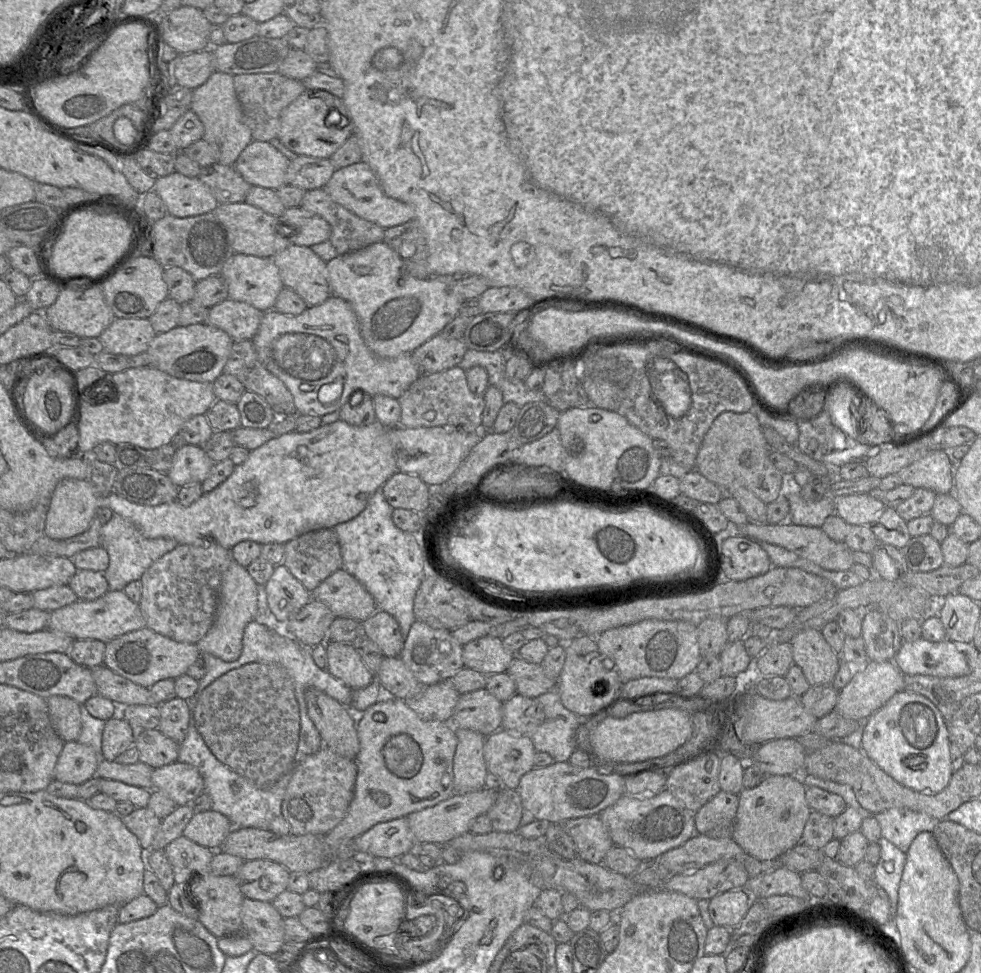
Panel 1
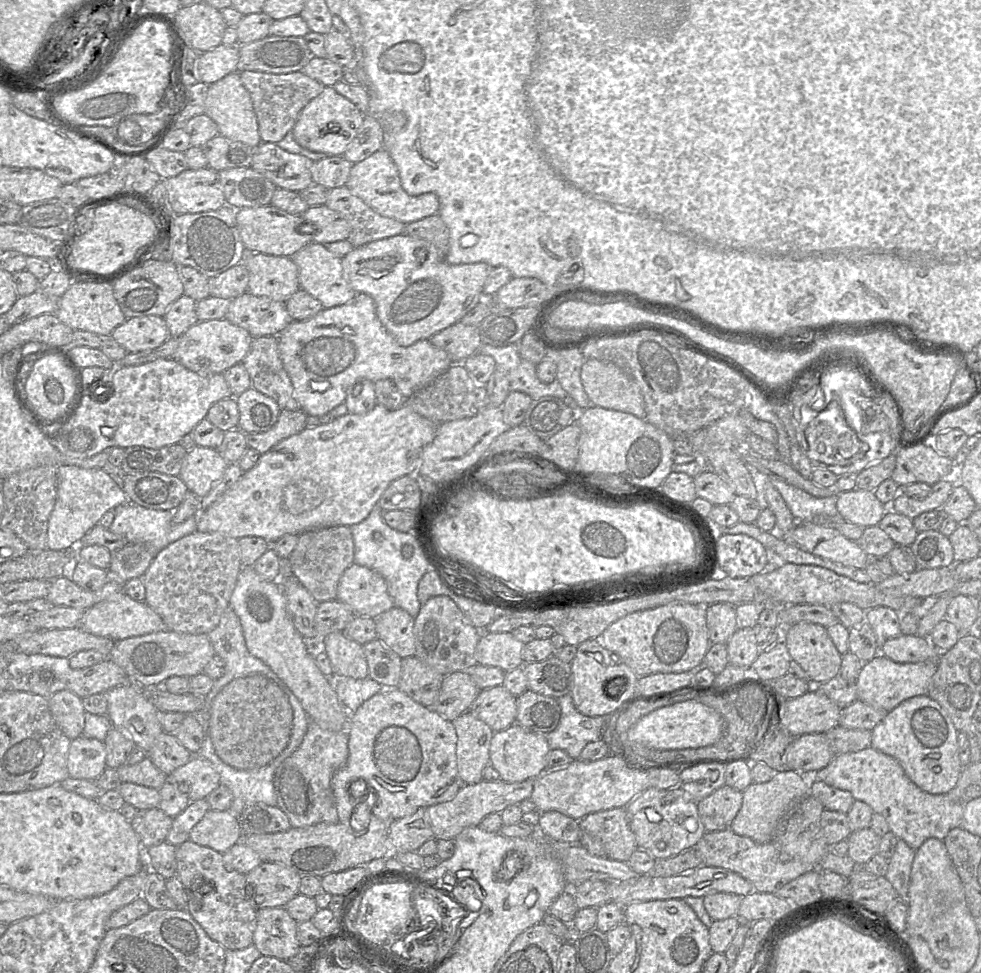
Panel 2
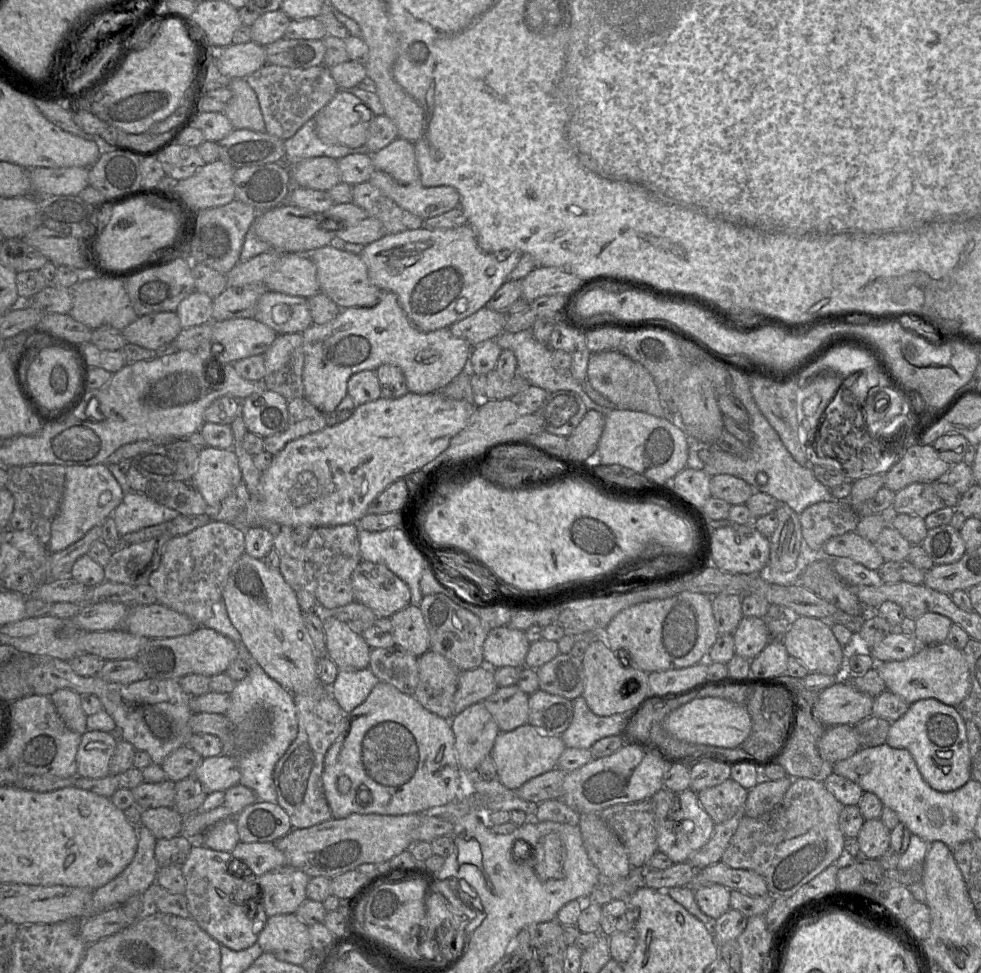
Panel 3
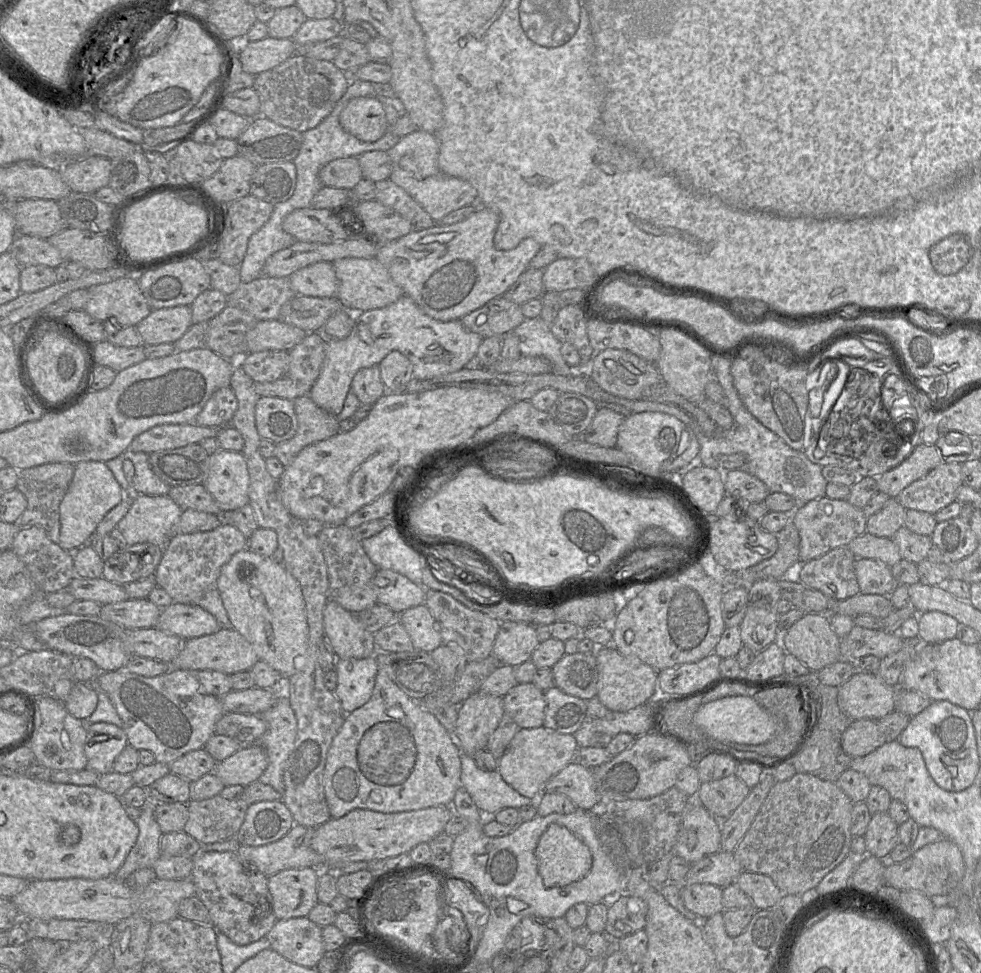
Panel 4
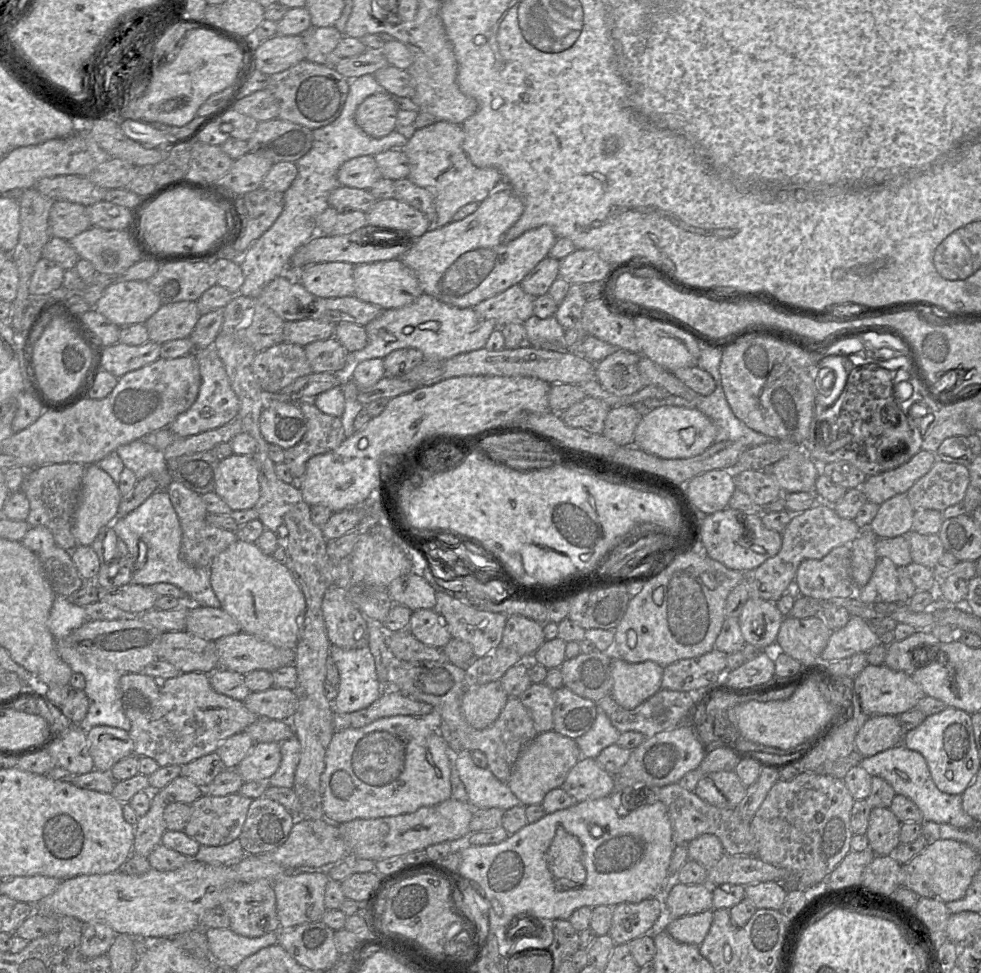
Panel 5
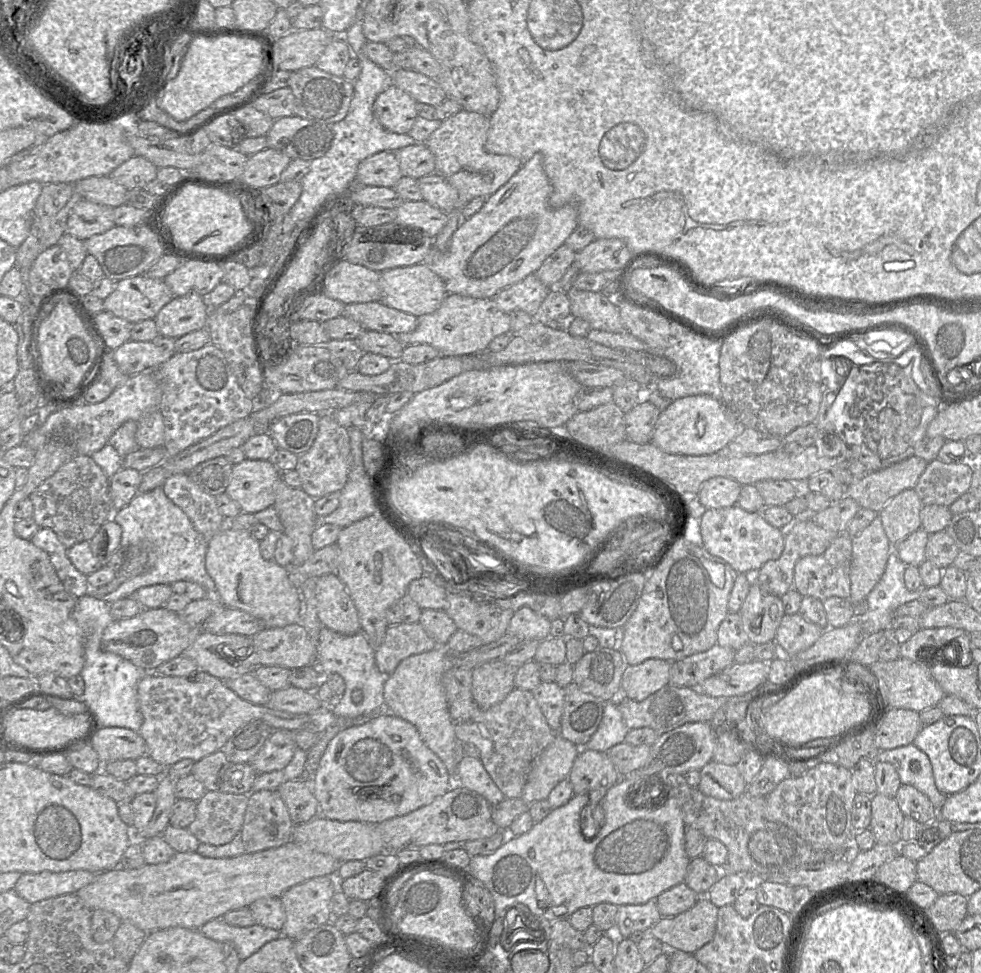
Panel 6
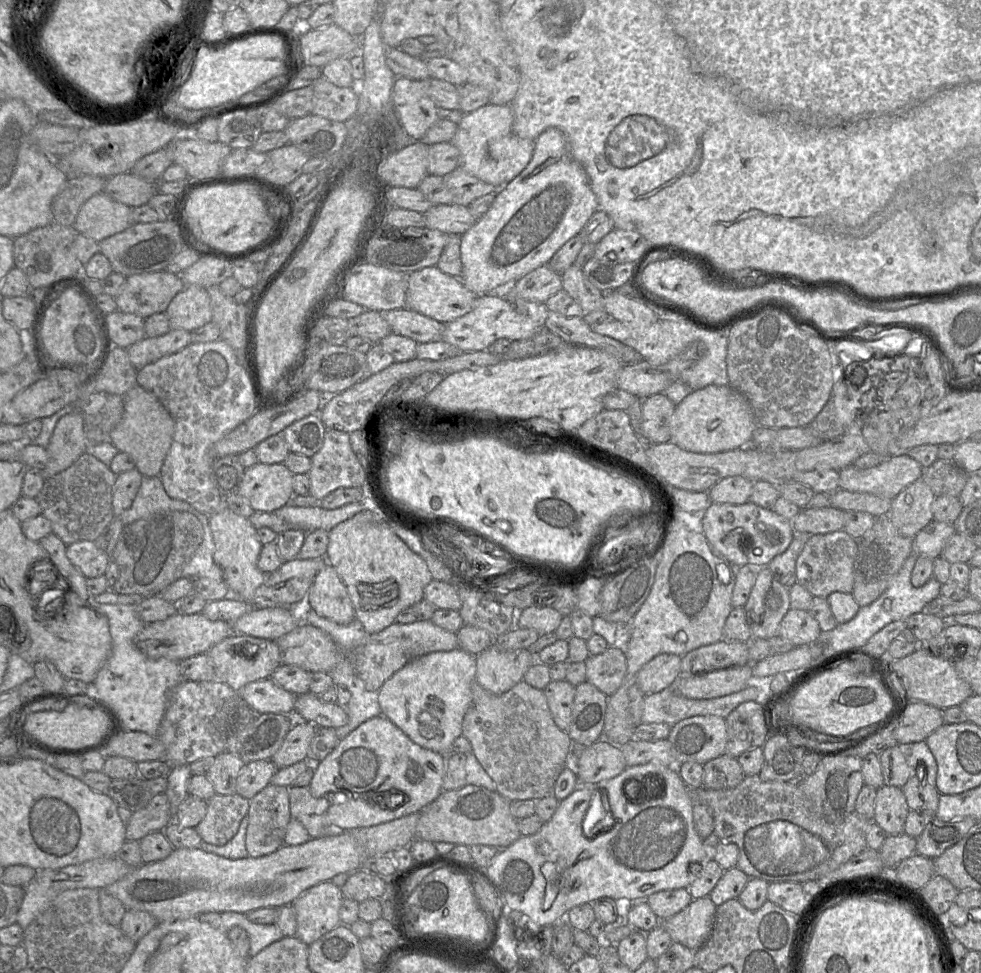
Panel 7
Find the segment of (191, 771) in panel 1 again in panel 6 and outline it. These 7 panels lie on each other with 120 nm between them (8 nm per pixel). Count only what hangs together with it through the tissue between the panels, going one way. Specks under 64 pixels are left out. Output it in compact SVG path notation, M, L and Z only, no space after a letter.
M274 730L248 763L258 774L283 770L293 758L296 748L293 731Z

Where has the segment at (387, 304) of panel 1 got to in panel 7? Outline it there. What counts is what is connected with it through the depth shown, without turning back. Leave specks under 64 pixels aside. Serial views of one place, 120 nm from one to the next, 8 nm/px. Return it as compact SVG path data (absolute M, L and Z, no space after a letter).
M550 127L535 140L532 158L525 169L499 188L489 210L461 235L462 274L459 279L477 296L502 292L529 272L548 264L569 239L579 234L597 210L598 200L584 168L570 155L564 133Z

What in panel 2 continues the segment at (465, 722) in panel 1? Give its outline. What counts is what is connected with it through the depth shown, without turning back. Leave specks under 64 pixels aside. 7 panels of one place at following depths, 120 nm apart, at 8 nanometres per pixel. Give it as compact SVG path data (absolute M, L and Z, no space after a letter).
M503 685L480 690L468 711L485 722L494 732L516 722L516 697Z

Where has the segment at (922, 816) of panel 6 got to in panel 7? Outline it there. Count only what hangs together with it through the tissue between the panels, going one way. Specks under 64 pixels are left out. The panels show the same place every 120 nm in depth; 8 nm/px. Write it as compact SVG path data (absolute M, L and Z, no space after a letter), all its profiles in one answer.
M918 764L916 774L911 775L902 787L910 810L921 813L926 818L936 817L940 793L927 781L927 772L923 764Z

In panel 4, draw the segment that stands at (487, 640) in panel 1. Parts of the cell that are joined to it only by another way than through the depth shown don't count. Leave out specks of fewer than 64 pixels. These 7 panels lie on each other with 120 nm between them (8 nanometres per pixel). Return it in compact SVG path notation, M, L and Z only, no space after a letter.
M516 621L500 622L492 655L500 664L518 666L530 659L539 643L533 624Z

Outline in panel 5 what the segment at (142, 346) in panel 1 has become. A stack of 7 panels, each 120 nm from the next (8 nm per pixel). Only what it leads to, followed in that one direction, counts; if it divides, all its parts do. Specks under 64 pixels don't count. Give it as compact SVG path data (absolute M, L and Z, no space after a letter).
M196 301L162 304L144 323L149 341L163 344L189 338L200 316Z

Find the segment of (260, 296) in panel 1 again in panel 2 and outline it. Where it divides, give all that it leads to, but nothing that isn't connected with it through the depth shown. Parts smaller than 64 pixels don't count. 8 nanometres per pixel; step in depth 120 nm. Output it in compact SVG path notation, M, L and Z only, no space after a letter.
M245 248L245 257L240 263L243 263L249 271L249 283L246 292L256 296L269 297L275 301L286 302L300 289L299 270L291 257L263 253L247 254Z

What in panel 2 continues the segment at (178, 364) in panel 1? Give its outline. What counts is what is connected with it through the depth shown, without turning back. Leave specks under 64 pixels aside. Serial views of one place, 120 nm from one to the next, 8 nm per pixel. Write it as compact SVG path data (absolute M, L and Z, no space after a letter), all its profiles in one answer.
M226 318L198 321L179 336L179 345L172 358L200 375L220 374L241 363L254 337Z

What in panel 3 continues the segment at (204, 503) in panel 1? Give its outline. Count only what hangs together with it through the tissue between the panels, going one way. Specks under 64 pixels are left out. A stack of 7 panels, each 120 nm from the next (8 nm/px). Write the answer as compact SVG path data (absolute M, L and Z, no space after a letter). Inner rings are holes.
M408 392L397 399L380 397L358 405L346 421L293 440L273 455L270 467L262 472L258 495L250 495L248 508L240 514L234 525L245 530L267 521L291 528L299 525L316 528L358 524L367 515L370 503L390 484L432 465L449 446L451 439L464 428L475 405L448 398L439 392L423 395ZM106 464L67 466L64 493L52 521L50 553L60 552L80 540L94 526L102 525L122 502L124 493Z

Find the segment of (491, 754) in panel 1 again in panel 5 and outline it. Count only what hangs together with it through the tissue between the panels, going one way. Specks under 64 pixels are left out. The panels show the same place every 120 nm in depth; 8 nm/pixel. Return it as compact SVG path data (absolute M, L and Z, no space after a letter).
M554 730L538 733L520 752L507 781L507 785L515 796L522 802L522 806L541 804L545 795L552 789L561 787L568 772L581 758L581 752L576 741Z

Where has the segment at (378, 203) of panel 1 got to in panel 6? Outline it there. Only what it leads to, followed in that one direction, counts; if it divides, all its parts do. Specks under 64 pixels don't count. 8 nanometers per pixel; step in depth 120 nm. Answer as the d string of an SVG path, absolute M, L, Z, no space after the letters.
M461 110L443 120L441 125L424 142L435 156L435 172L444 177L459 194L458 208L448 213L443 229L434 238L434 247L446 251L449 242L462 223L461 209L476 197L485 197L495 193L523 165L523 161L509 155L492 154L485 150L485 141L490 127L490 116Z

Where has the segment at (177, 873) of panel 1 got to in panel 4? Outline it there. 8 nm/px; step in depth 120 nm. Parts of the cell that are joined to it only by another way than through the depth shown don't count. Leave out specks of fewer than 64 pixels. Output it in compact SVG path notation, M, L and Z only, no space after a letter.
M201 850L194 857L194 865L190 877L195 886L195 896L208 909L211 924L238 945L247 945L265 937L277 921L273 911L272 896L268 889L268 877L259 871L246 872L240 858L232 851Z

